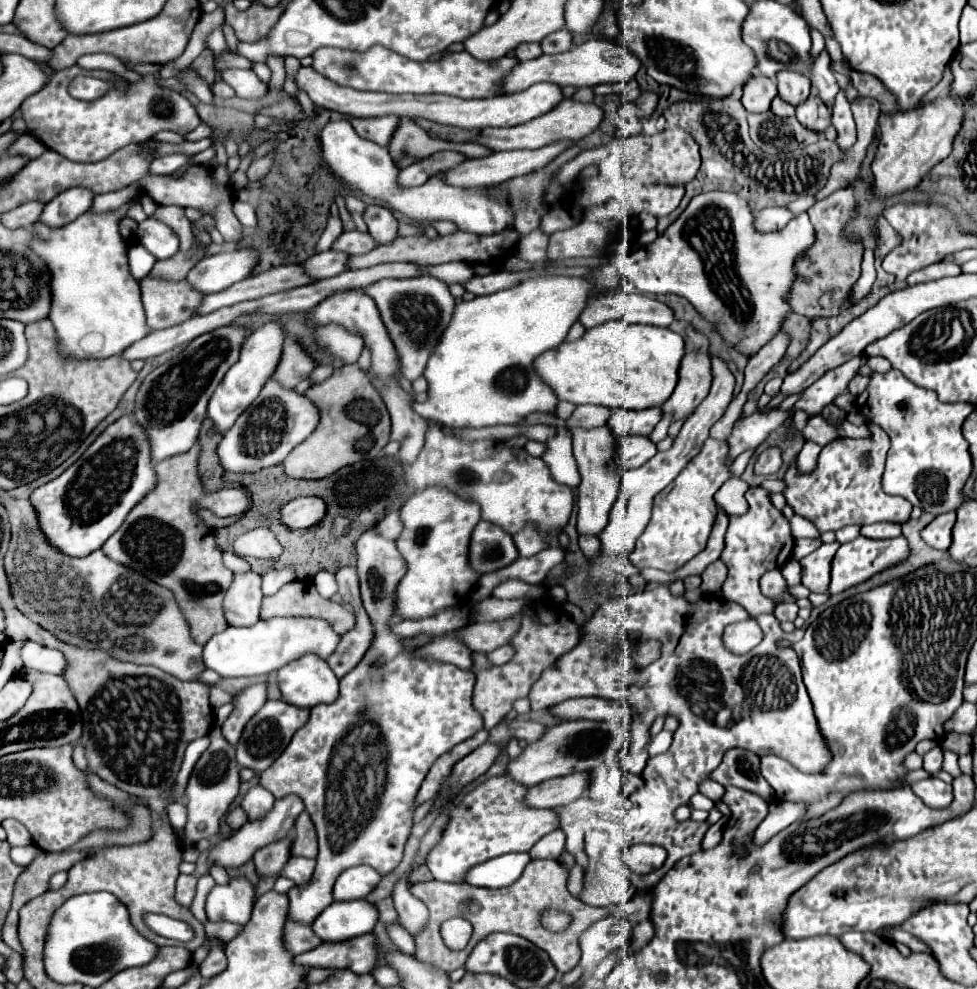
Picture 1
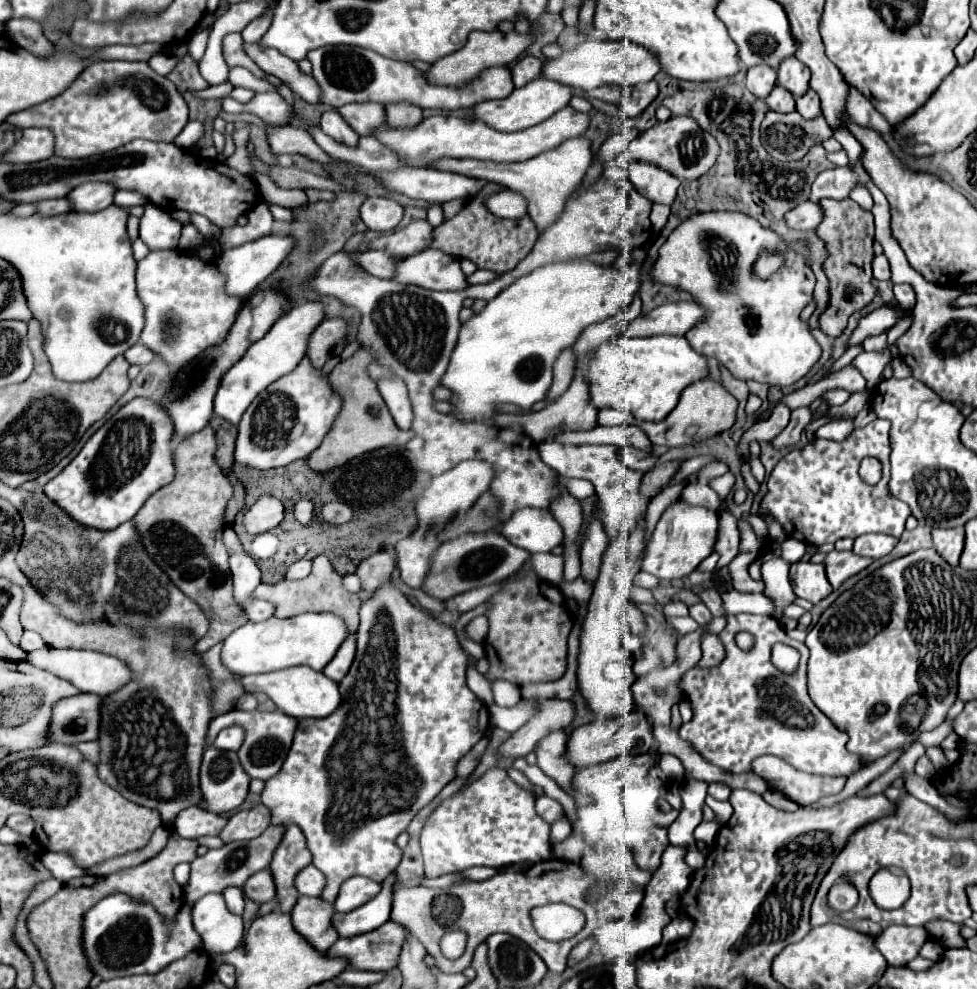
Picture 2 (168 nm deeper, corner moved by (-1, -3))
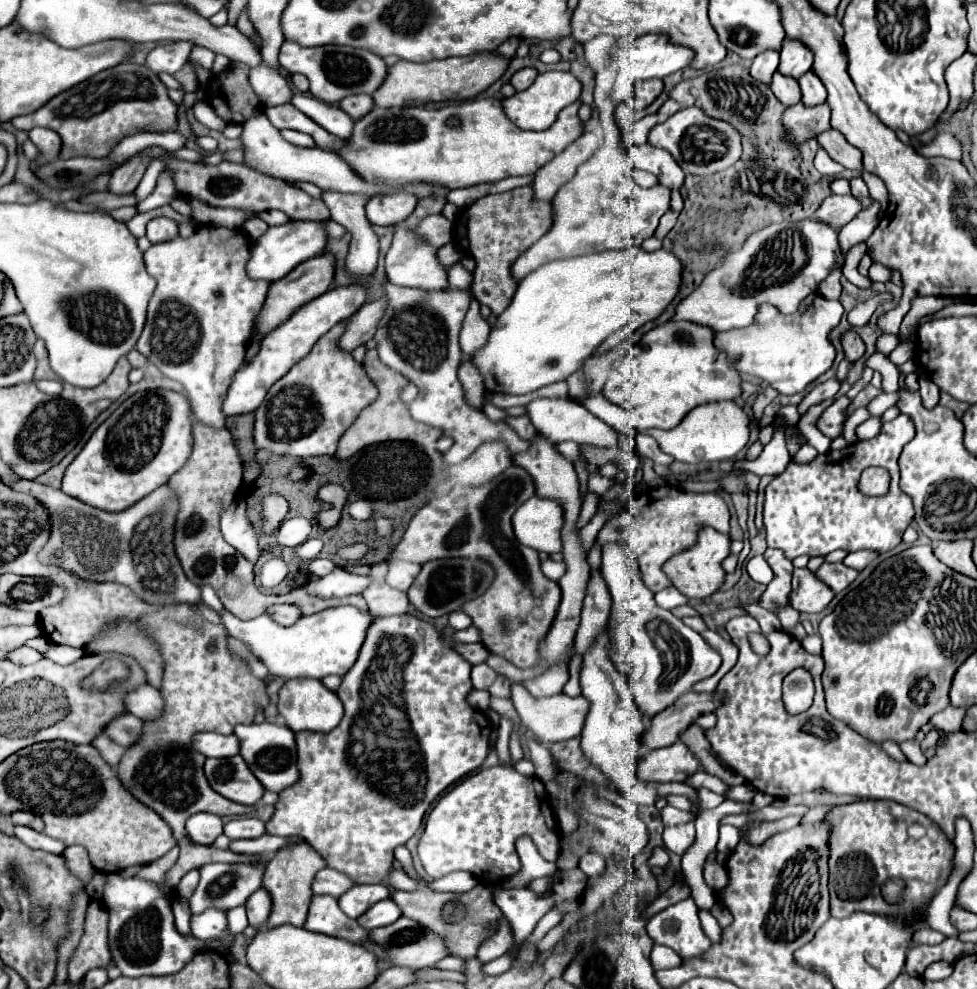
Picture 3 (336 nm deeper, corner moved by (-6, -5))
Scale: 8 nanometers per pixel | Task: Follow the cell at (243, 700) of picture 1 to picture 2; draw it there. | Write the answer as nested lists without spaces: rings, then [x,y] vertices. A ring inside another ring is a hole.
[[[231,726],[231,728],[221,730],[219,736],[213,742],[215,748],[219,748],[219,750],[233,750],[233,752],[237,752],[241,744],[243,744],[243,728],[239,728],[239,726]]]

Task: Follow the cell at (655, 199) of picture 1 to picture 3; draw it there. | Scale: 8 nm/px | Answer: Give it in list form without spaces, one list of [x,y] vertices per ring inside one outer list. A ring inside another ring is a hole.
[[[644,144],[644,146],[630,146],[628,156],[634,164],[634,168],[652,172],[658,176],[658,184],[670,188],[670,190],[680,190],[684,184],[684,172],[680,166],[674,162],[674,158],[656,146]]]

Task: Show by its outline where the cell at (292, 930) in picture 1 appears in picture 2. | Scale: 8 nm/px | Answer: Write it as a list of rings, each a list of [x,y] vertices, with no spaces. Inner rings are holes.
[[[301,896],[291,912],[291,918],[299,934],[303,934],[319,952],[327,952],[339,938],[337,930],[331,924],[333,914],[333,904],[325,902],[323,898]]]

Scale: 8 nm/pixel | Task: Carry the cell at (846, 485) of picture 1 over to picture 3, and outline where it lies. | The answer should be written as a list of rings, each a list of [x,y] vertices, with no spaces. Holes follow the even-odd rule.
[[[900,414],[892,422],[882,424],[878,436],[862,442],[854,442],[846,446],[840,452],[830,452],[832,458],[826,460],[826,454],[818,454],[812,462],[800,464],[800,462],[790,462],[788,468],[778,474],[766,488],[766,502],[764,502],[764,528],[766,528],[766,542],[768,548],[780,548],[786,558],[794,560],[796,556],[820,556],[820,554],[830,554],[832,550],[844,548],[848,552],[856,552],[862,548],[868,550],[878,550],[878,552],[888,552],[896,548],[902,542],[904,530],[910,526],[914,518],[914,508],[912,500],[898,488],[898,456],[904,448],[914,438],[914,424],[908,416]],[[868,466],[882,466],[890,472],[892,482],[890,490],[884,496],[864,496],[858,490],[860,474]]]

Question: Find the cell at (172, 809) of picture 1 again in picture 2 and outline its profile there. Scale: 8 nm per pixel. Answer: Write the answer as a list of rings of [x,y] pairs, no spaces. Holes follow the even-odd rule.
[[[187,808],[177,816],[177,834],[183,838],[199,838],[199,836],[219,836],[223,826],[227,824],[227,818],[207,812],[203,808]]]

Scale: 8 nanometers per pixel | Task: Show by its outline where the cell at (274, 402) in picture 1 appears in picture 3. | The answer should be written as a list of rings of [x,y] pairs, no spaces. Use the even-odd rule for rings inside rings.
[[[344,322],[324,334],[310,354],[268,390],[264,402],[254,412],[254,444],[258,450],[294,458],[332,456],[346,428],[378,396],[364,368],[354,362],[352,354],[338,348],[342,332]]]

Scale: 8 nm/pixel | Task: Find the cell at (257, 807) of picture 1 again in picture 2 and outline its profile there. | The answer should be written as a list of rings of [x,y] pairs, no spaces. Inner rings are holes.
[[[263,804],[251,808],[251,810],[241,810],[233,814],[227,822],[227,826],[221,830],[219,838],[223,842],[235,842],[235,840],[251,840],[261,836],[271,822],[271,814],[267,814],[267,808]]]

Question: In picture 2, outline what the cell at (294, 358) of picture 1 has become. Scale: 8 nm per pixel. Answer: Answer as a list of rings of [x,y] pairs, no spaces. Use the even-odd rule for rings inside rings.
[[[327,318],[309,338],[307,356],[315,368],[323,368],[327,360],[337,358],[347,346],[347,322],[343,318]]]

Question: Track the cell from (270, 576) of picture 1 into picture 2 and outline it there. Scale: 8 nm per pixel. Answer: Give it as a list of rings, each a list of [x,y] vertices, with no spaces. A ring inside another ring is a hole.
[[[307,558],[297,560],[295,564],[291,564],[291,566],[289,566],[289,570],[287,570],[287,580],[299,580],[299,578],[309,576],[311,566],[313,566],[313,562],[311,562],[311,560],[307,560]]]

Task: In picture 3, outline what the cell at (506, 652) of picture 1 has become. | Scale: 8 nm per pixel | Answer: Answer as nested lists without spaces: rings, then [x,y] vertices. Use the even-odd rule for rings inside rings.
[[[478,664],[472,668],[472,684],[476,690],[488,690],[494,678],[496,678],[496,672],[488,664]]]

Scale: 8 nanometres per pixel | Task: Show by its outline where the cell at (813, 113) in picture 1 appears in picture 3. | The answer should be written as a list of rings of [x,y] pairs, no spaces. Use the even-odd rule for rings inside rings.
[[[806,72],[798,82],[802,88],[802,104],[816,106],[826,102],[826,88],[814,72]]]

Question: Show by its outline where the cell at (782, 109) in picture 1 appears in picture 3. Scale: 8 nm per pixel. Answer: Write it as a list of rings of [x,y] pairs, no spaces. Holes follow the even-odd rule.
[[[780,72],[774,74],[772,78],[772,84],[770,84],[774,96],[784,104],[784,106],[792,106],[792,104],[798,104],[802,100],[802,94],[800,94],[800,86],[794,78],[788,78],[788,76],[782,76]]]

